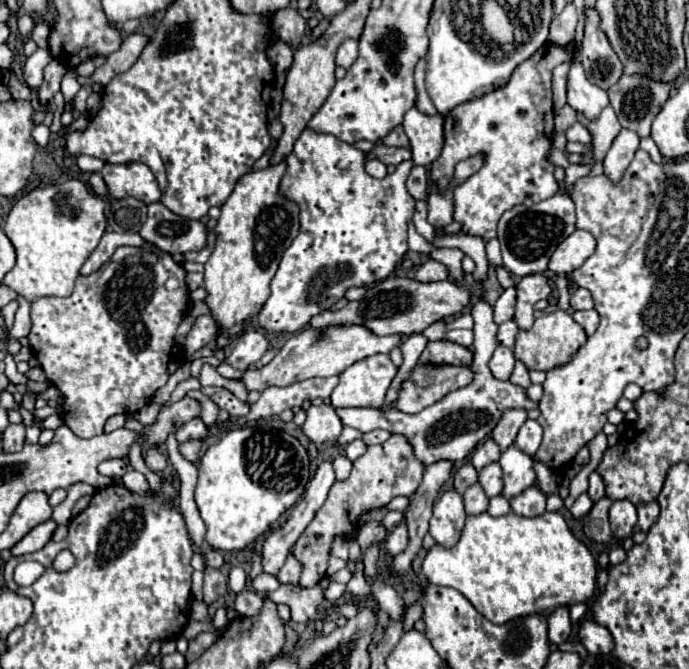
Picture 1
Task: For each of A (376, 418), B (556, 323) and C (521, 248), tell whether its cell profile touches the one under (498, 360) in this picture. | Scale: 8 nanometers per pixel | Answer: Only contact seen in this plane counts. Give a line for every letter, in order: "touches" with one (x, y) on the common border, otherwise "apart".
A: touches (490, 369)
B: touches (514, 355)
C: apart

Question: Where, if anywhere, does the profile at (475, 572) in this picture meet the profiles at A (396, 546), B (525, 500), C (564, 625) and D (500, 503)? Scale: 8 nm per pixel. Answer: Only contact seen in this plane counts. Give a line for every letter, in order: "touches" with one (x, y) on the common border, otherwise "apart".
A: apart
B: touches (528, 516)
C: touches (557, 608)
D: touches (497, 516)

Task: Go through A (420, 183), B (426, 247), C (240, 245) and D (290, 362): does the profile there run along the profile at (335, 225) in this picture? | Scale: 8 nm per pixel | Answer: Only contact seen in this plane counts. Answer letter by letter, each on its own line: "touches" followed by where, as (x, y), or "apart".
A: touches (406, 186)
B: touches (407, 238)
C: touches (290, 243)
D: touches (298, 331)

